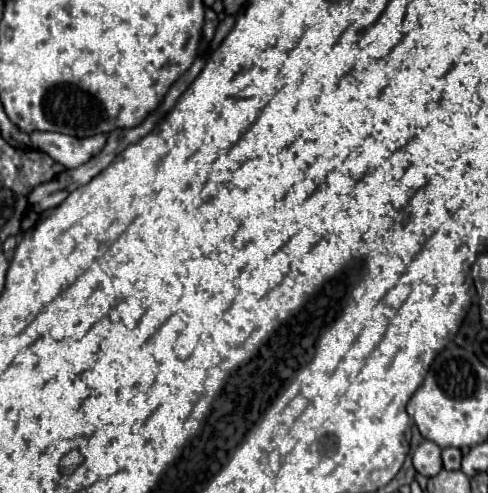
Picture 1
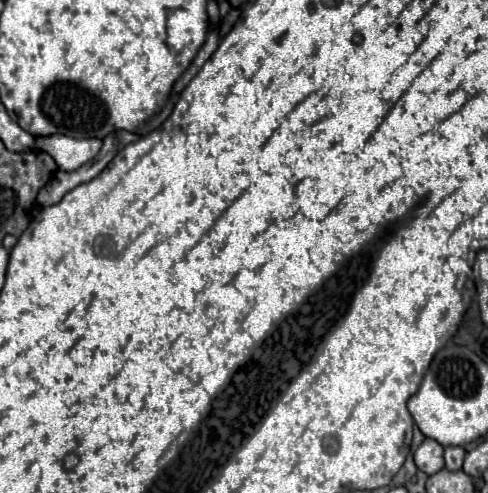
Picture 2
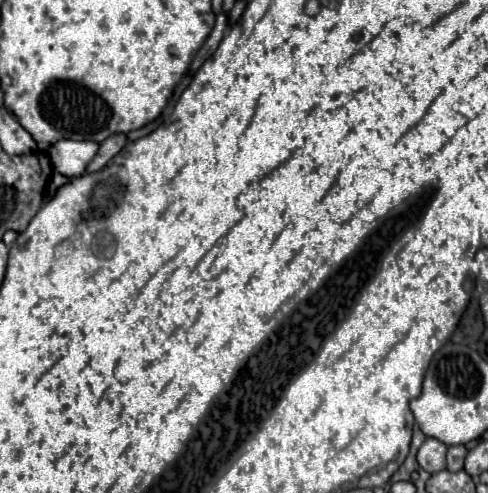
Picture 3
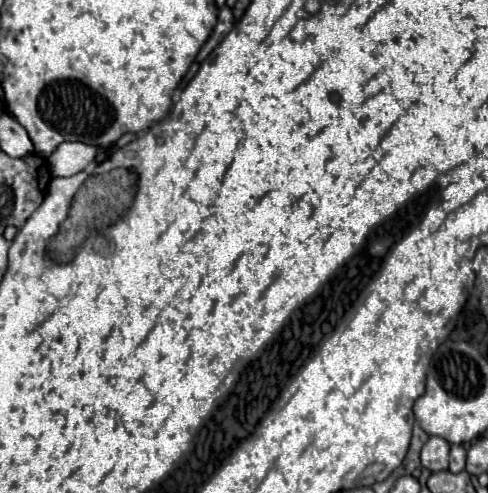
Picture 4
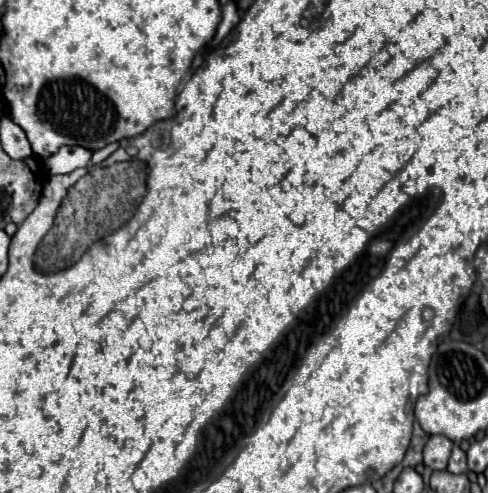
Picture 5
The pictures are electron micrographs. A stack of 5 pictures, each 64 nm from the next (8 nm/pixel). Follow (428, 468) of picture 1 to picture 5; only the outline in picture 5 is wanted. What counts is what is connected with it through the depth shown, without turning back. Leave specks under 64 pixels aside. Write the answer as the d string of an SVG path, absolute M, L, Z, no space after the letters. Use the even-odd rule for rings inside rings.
M430 436L424 448L424 464L432 470L444 470L448 466L448 458L454 442L446 436Z

